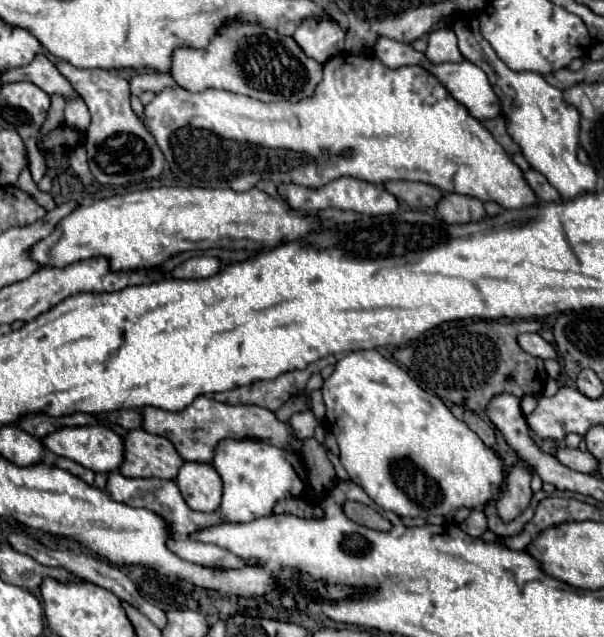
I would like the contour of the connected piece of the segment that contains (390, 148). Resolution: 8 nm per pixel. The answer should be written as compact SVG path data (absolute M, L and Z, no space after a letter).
M373 55L331 57L325 63L325 75L319 89L315 89L315 95L295 105L287 101L267 105L247 95L215 89L207 89L203 93L191 93L183 87L163 89L145 107L145 125L153 133L159 149L163 149L173 175L187 187L247 191L261 179L323 187L333 179L351 175L375 185L397 179L421 181L441 189L443 193L495 201L503 209L523 209L539 203L537 195L523 177L523 171L511 161L485 125L459 101L455 101L435 75L427 71L425 87L425 67L405 65L389 69Z

